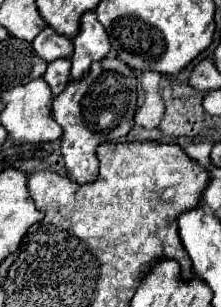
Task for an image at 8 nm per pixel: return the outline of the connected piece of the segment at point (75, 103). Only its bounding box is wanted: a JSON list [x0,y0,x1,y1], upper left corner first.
[44,58,136,184]

